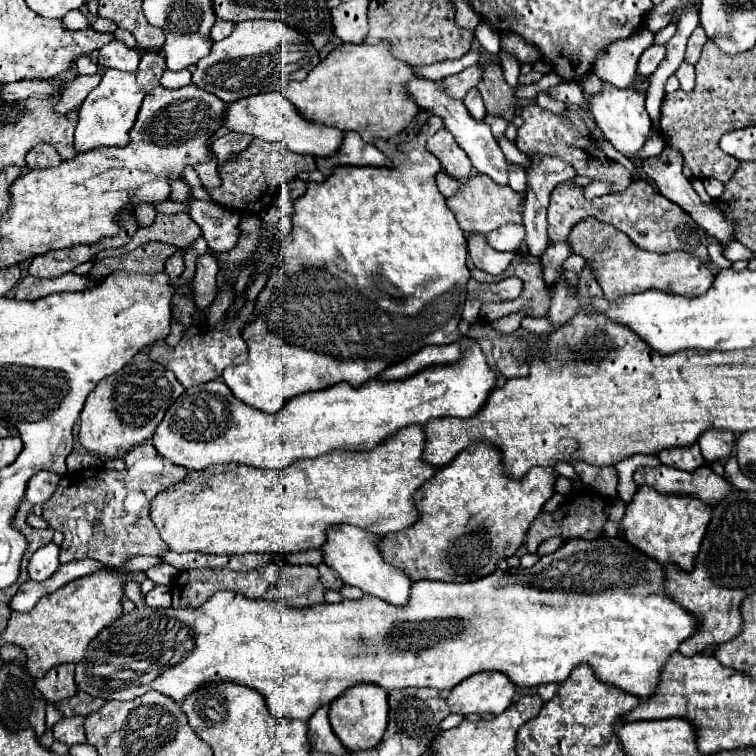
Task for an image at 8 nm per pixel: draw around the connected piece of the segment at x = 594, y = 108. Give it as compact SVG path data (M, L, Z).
M604 83L602 91L598 95L588 97L588 109L596 121L596 125L602 129L604 137L620 151L620 153L636 153L646 143L648 135L652 135L652 121L644 107L646 95L636 89L616 89L614 85Z

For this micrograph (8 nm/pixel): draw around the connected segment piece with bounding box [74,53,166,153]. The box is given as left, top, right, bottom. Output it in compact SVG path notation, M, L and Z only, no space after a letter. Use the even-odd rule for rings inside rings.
M144 53L138 71L116 71L106 69L100 85L88 93L84 103L78 109L78 125L74 133L74 149L76 153L86 153L98 147L124 147L128 145L130 137L128 131L132 129L136 115L140 111L142 99L160 85L160 77L166 69L166 61L162 55Z

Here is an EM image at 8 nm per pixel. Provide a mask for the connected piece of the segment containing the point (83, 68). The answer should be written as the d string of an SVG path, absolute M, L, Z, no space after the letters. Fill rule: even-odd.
M82 55L76 59L76 71L78 71L78 75L94 75L98 71L98 67L96 67L96 63L90 61L90 57Z

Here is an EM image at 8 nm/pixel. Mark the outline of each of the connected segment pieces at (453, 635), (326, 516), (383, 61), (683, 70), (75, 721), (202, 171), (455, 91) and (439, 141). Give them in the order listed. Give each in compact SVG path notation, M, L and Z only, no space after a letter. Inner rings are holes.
M612 537L612 539L572 539L566 541L558 551L544 555L538 559L538 563L530 569L518 567L518 569L508 569L500 571L496 569L488 577L482 577L480 581L470 581L470 583L442 583L442 581L414 581L410 589L410 601L406 607L396 607L390 603L384 603L372 595L362 595L360 599L342 599L340 603L324 603L316 605L316 609L288 609L282 601L256 601L248 599L240 593L232 591L216 591L200 609L152 609L152 607L136 607L132 613L120 615L120 621L114 621L108 625L108 629L100 631L100 637L96 637L92 643L88 643L88 653L84 655L84 661L76 663L76 685L80 691L100 697L100 699L118 699L118 701L132 701L146 691L152 689L172 697L176 703L182 703L192 691L198 687L210 685L210 683L220 683L220 681L230 681L238 685L246 685L250 689L256 689L262 693L266 699L266 705L274 717L290 717L290 719L300 719L308 721L312 713L316 713L318 707L330 705L334 699L338 699L348 687L360 685L360 683L376 683L380 685L386 693L392 689L406 689L406 687L432 687L432 689L452 689L458 683L462 683L466 677L480 673L480 671L500 671L506 677L512 679L514 685L518 687L536 687L542 683L562 683L576 665L586 663L594 669L598 681L606 685L614 685L626 693L632 693L640 699L648 699L660 679L662 665L668 661L668 657L678 649L678 645L688 639L696 631L696 617L692 617L688 611L684 611L678 603L668 599L664 595L664 567L656 563L654 559L646 557L640 553L636 547L626 543L622 537Z
M420 425L404 427L386 437L376 449L370 451L332 451L316 459L294 461L284 469L252 469L246 465L214 465L196 473L188 473L184 481L164 489L152 499L150 517L166 541L170 551L176 553L212 553L212 555L238 555L238 553L300 553L324 545L324 531L332 525L348 523L370 533L388 535L416 523L418 511L414 509L414 491L434 475L434 469L422 461L424 429Z
M388 43L378 45L340 45L322 63L318 63L304 81L292 81L284 87L284 97L298 113L320 125L340 131L356 131L362 141L392 139L404 131L418 115L418 107L406 91L406 81L416 77L412 67L390 53Z
M682 63L676 71L682 91L690 92L695 86L695 68L690 63Z
M64 717L60 719L54 727L54 739L66 743L68 747L78 745L78 743L86 743L86 735L84 735L84 725L82 725L84 717Z
M213 157L206 163L200 163L193 168L198 173L200 180L205 188L214 188L220 186L221 180L217 173L217 157Z
M482 63L472 65L472 67L468 67L468 69L464 69L462 73L444 77L444 79L442 79L442 85L444 85L444 89L446 89L450 95L454 95L454 97L458 97L458 99L464 99L464 95L480 81L482 69L484 69Z
M440 129L438 133L434 133L428 139L426 149L440 159L444 171L452 179L466 179L466 177L470 177L472 163L468 161L468 155L456 145L452 133L448 133L446 129Z

